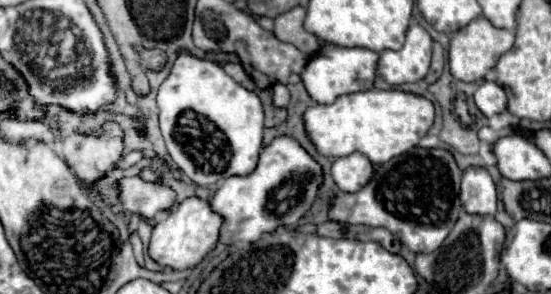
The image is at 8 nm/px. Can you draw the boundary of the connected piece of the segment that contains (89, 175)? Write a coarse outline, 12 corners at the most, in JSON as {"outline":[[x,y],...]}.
{"outline":[[123,130],[69,134],[61,156],[87,186],[113,170]]}

